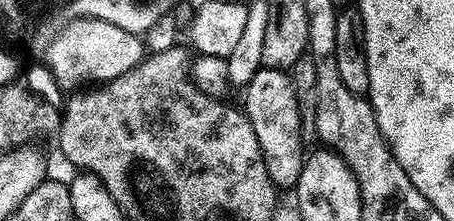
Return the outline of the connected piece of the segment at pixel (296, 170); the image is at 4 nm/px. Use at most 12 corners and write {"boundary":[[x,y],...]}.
{"boundary":[[262,66],[243,110],[278,189],[296,188],[307,151],[292,74]]}

